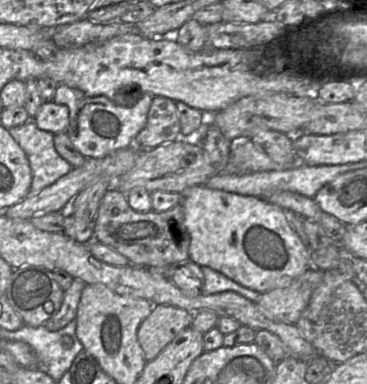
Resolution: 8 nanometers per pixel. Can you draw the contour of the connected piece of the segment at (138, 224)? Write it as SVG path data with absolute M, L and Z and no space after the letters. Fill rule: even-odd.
M108 190L102 198L95 220L93 241L98 241L121 255L125 256L130 264L135 266L171 266L189 259L190 235L184 224L184 209L178 204L164 212L138 212L132 209L127 197L121 191Z

